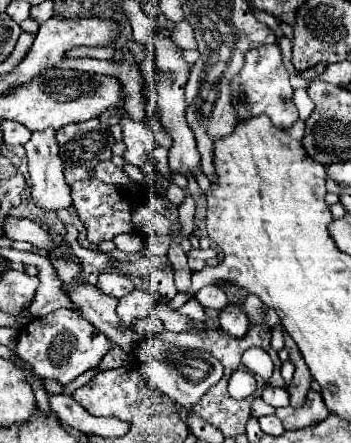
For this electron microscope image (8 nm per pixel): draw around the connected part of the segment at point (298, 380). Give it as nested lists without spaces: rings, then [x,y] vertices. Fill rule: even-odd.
[[[285,333],[285,347],[289,349],[289,357],[291,357],[291,361],[295,363],[295,375],[293,375],[291,385],[287,387],[289,397],[291,397],[291,403],[289,403],[289,405],[297,409],[297,407],[303,405],[303,401],[305,401],[305,397],[307,397],[307,391],[309,391],[309,385],[311,385],[313,377],[311,377],[311,373],[309,373],[309,367],[307,367],[305,361],[303,361],[299,349],[295,347],[295,341],[293,341],[287,333]]]

